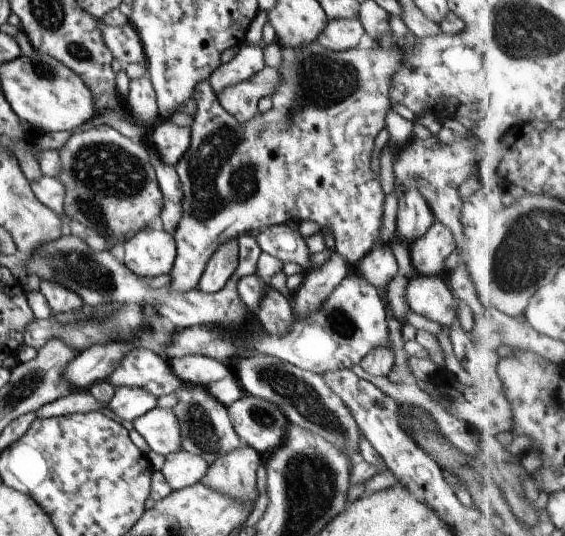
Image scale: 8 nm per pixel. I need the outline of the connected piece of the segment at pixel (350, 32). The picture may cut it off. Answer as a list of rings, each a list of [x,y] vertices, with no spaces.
[[[350,18],[350,20],[328,19],[326,28],[320,32],[316,42],[332,52],[342,52],[343,50],[355,49],[364,33],[359,18]]]

